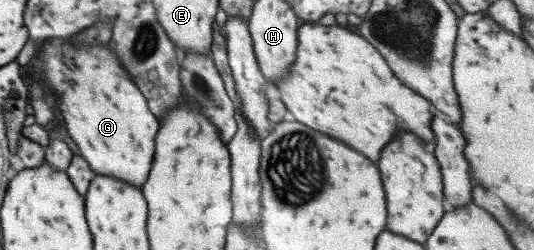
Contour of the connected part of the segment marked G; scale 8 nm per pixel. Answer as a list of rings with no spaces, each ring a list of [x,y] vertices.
[[[45,43],[39,51],[43,53],[43,65],[39,59],[32,61],[39,67],[35,78],[43,82],[44,91],[55,94],[57,111],[63,117],[67,135],[91,171],[141,189],[151,167],[159,121],[149,111],[145,97],[135,87],[129,73],[121,67],[115,55],[107,53],[107,47],[101,45],[83,51]]]

